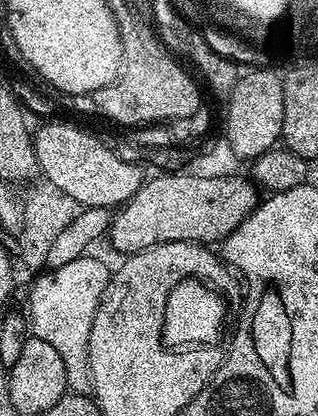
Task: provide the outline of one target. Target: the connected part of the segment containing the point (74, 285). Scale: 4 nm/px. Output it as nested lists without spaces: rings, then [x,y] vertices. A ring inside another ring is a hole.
[[[90,256],[75,257],[66,265],[39,274],[31,284],[33,287],[30,293],[30,311],[28,310],[31,334],[49,343],[50,347],[62,355],[68,390],[80,396],[92,393],[90,332],[112,274],[100,260]]]

